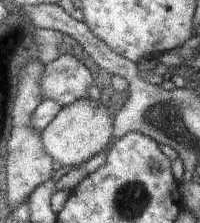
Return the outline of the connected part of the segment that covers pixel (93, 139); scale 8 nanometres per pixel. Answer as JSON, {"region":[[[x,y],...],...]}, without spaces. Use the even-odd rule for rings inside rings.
{"region":[[[90,98],[83,99],[63,107],[41,131],[41,143],[46,154],[52,157],[53,162],[76,168],[88,162],[108,145],[114,133],[112,125],[114,125],[114,115],[104,107],[102,101],[96,103]]]}

